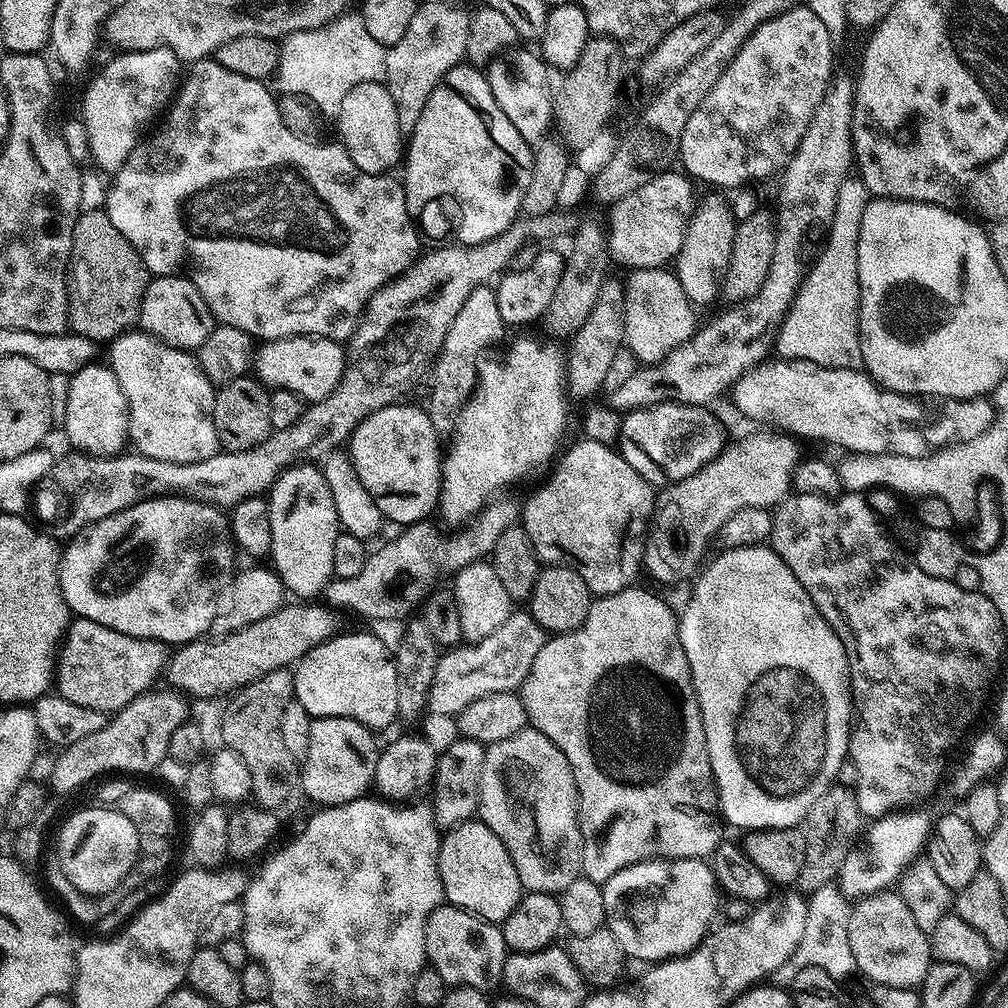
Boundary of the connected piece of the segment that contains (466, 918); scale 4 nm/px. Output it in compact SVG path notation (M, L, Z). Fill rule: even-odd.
M447 902L435 908L426 922L424 955L430 968L437 971L448 986L470 986L488 994L491 988L499 989L504 979L503 931L489 920Z

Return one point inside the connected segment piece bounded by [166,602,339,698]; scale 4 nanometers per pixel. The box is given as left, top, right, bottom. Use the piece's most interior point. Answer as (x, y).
(204, 669)

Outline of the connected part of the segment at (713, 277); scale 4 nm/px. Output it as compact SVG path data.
M712 194L716 196L699 197L698 203L692 209L692 216L688 220L688 229L684 235L684 241L680 252L674 261L674 271L678 282L682 282L682 290L686 290L686 298L694 306L710 304L721 295L721 281L727 270L731 258L731 247L734 246L735 230L738 216L732 213L732 204L727 200L727 195Z

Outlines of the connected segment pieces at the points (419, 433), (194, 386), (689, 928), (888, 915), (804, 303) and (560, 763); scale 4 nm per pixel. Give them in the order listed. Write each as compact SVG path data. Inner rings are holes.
M397 402L394 404L386 405L384 409L378 409L376 413L370 414L358 427L353 430L350 437L350 445L352 444L352 460L350 460L350 466L356 471L356 477L360 480L360 487L365 488L372 497L374 502L378 506L381 517L385 521L393 524L399 524L401 526L407 526L409 524L418 524L429 519L428 516L431 512L437 511L440 502L440 482L442 479L442 448L440 452L440 444L438 439L438 433L436 427L430 422L427 411L423 407L415 408L412 404L406 404L407 402Z
M129 330L111 341L110 367L128 399L128 435L137 453L165 462L202 462L218 452L218 441L212 421L212 404L216 388L197 363L197 357L183 348L172 348L143 330Z
M644 860L641 864L631 864L615 872L603 885L606 914L604 922L618 938L625 957L636 960L663 962L688 955L703 944L704 937L713 927L712 919L718 916L716 896L718 885L716 875L704 860Z
M892 890L861 896L852 904L850 950L854 950L859 975L891 988L919 989L934 963L929 933L920 929L904 899Z
M849 178L842 182L832 226L775 334L774 352L777 357L787 361L809 360L823 368L864 368L856 243L869 199L866 186L860 179Z
M526 726L510 738L487 745L482 762L482 778L478 782L478 802L478 819L481 824L490 826L498 838L502 838L502 846L506 846L518 870L521 889L559 894L581 875L584 839L580 833L578 789L570 762L566 762L566 754L562 754L562 750L558 750L550 738Z

